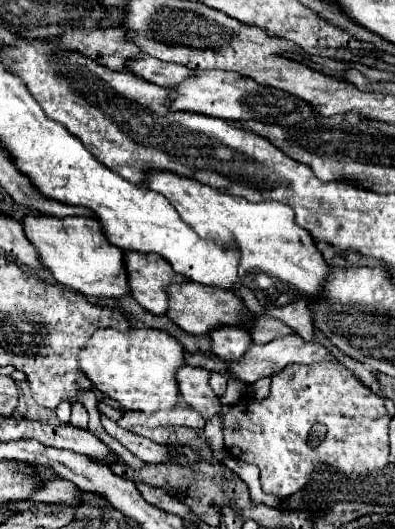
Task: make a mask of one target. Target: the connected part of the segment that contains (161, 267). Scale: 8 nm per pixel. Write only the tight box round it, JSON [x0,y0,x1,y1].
[125,251,189,315]

